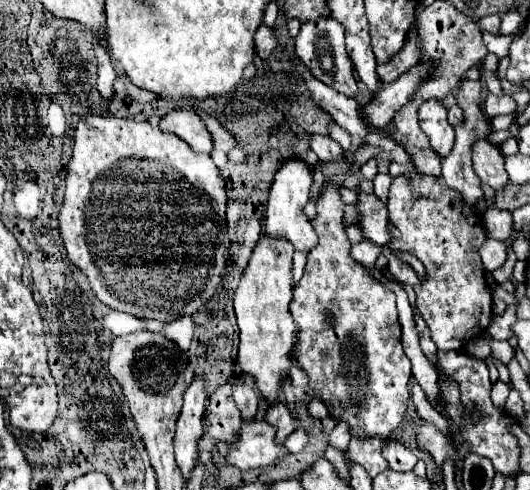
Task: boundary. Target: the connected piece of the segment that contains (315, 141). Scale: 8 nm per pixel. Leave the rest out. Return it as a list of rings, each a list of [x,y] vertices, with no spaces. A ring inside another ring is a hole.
[[[311,135],[309,147],[311,147],[313,153],[317,153],[317,157],[321,161],[333,161],[333,159],[337,159],[337,157],[343,155],[343,149],[339,147],[339,143],[333,141],[327,135]]]

